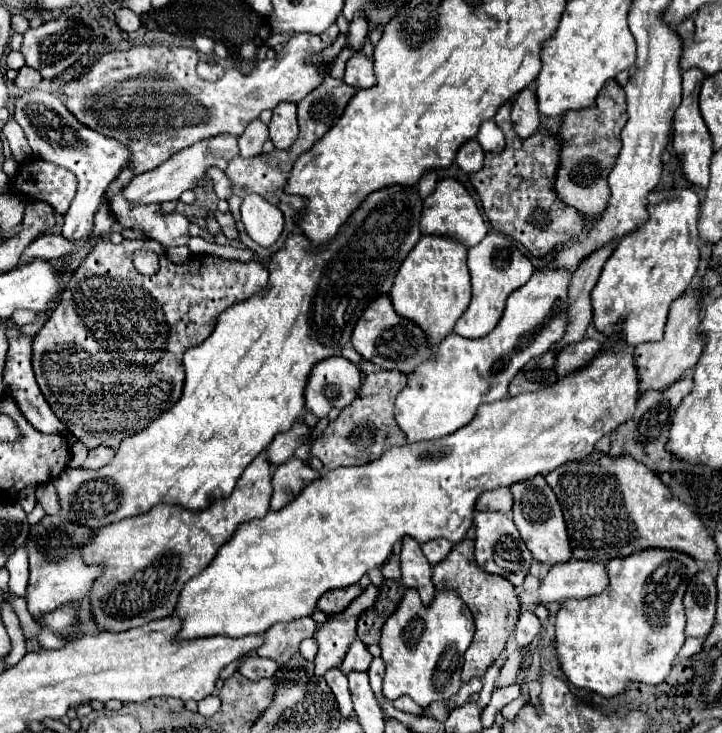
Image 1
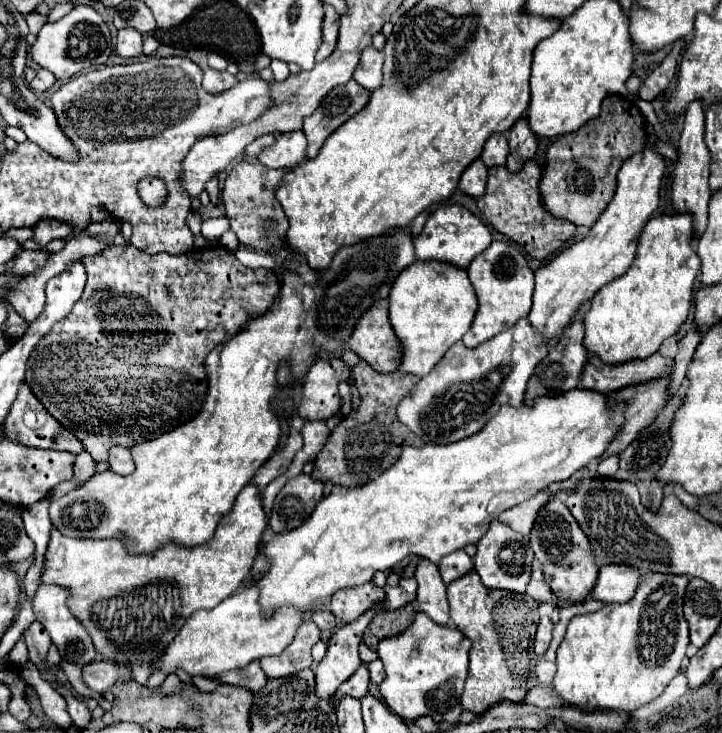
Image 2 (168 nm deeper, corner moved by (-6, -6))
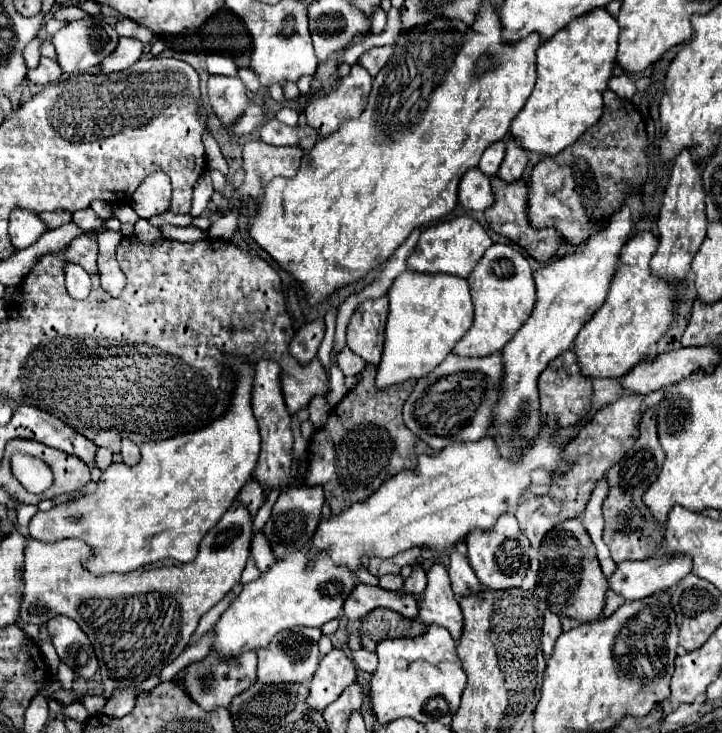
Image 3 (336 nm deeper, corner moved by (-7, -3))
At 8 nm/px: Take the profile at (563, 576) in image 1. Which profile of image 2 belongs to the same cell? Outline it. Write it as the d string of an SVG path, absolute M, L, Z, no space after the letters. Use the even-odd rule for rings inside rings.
M619 564L601 566L597 582L589 592L589 598L599 600L603 604L627 602L635 594L637 578L639 578L639 572L629 566L619 566Z

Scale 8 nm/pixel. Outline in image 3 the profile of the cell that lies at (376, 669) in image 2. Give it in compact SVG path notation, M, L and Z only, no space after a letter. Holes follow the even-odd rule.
M364 649L352 651L352 661L356 663L356 667L360 667L366 673L372 673L376 669L376 665L378 665L376 653L370 653L370 651L364 651Z

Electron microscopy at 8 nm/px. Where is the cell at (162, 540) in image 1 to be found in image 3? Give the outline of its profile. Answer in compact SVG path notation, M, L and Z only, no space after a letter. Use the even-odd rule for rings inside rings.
M234 505L234 509L226 511L224 517L204 535L200 543L198 557L190 563L158 563L156 567L142 567L132 573L108 573L108 575L92 575L80 563L88 559L90 549L82 541L58 541L58 543L42 543L30 541L28 555L22 569L24 579L24 597L20 607L20 617L26 623L42 625L56 615L64 615L74 619L80 629L88 635L96 657L100 661L102 683L106 689L106 697L112 695L120 681L134 681L142 683L148 677L154 677L162 671L162 667L170 665L190 643L200 617L210 611L216 603L220 603L226 593L240 581L242 569L246 565L250 553L250 539L252 539L252 517L246 507Z

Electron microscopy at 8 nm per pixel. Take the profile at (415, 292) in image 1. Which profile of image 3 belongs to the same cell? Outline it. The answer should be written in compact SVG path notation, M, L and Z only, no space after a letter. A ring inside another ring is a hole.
M404 271L390 287L388 299L390 313L384 331L384 351L376 367L376 387L380 389L428 375L444 361L456 341L466 335L474 317L468 281L460 277L428 277L424 273Z

